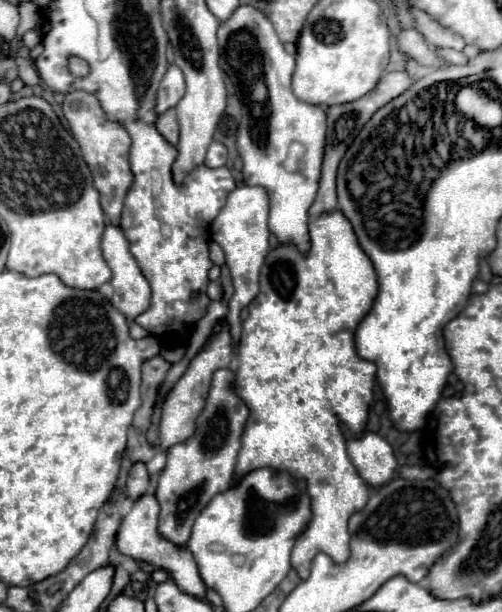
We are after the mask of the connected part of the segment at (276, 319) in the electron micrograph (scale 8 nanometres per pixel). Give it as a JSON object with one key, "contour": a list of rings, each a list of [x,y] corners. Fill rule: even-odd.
{"contour":[[[342,210],[320,214],[308,224],[308,232],[310,250],[306,254],[294,244],[278,244],[276,248],[270,248],[266,256],[260,270],[260,292],[254,302],[250,302],[248,318],[242,322],[242,338],[238,344],[240,364],[234,382],[238,396],[250,408],[250,418],[242,434],[242,448],[238,454],[236,480],[262,466],[288,470],[294,478],[308,480],[312,518],[310,526],[302,536],[298,536],[292,550],[292,566],[300,572],[300,578],[310,574],[310,558],[318,552],[330,554],[334,562],[346,562],[350,556],[350,550],[346,550],[346,542],[350,540],[346,534],[346,518],[350,518],[354,510],[362,510],[362,506],[366,506],[366,498],[370,498],[368,486],[362,482],[346,454],[346,438],[342,438],[340,422],[350,426],[350,430],[366,428],[376,366],[356,354],[354,332],[378,296],[376,270],[358,244],[354,228]]]}

